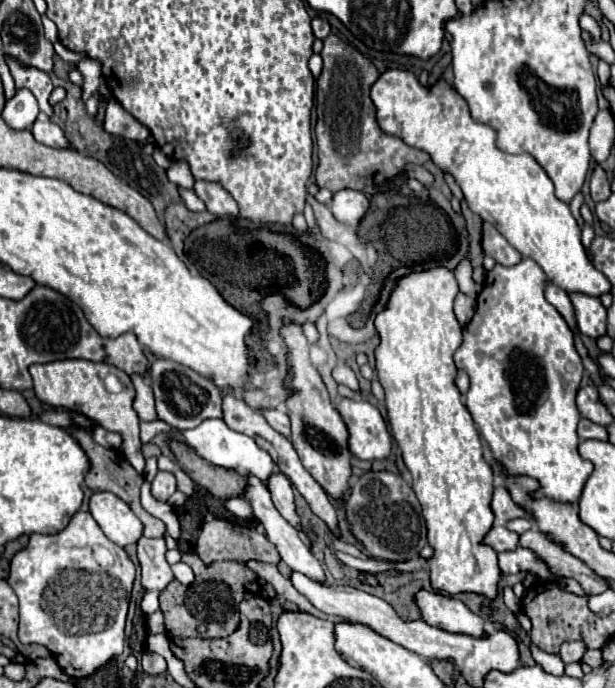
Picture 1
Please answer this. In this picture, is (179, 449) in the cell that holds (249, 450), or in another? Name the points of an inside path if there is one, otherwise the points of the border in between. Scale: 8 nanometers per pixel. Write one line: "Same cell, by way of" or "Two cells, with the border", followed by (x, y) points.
Two cells, with the border (187, 444), (189, 447), (192, 447), (192, 450), (198, 456), (207, 460), (210, 464), (231, 470), (245, 479)

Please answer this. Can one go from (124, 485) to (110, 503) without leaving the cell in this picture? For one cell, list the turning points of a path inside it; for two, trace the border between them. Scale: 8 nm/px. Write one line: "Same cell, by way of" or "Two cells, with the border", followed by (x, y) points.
Two cells, with the border (94, 493), (112, 492), (120, 500), (126, 502), (132, 509), (132, 512), (142, 521), (143, 535)

